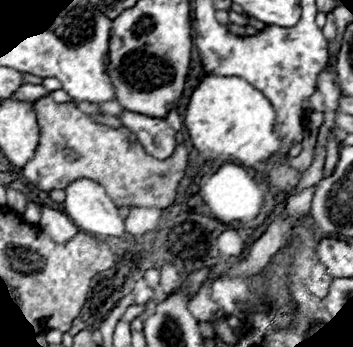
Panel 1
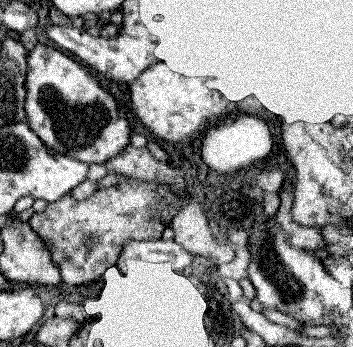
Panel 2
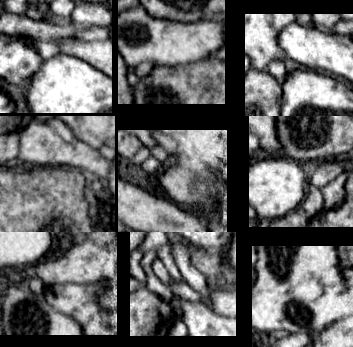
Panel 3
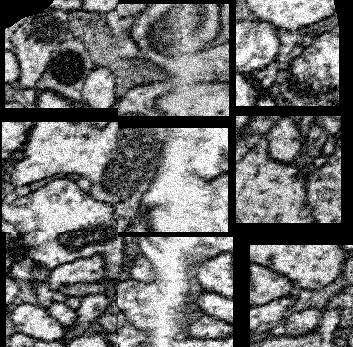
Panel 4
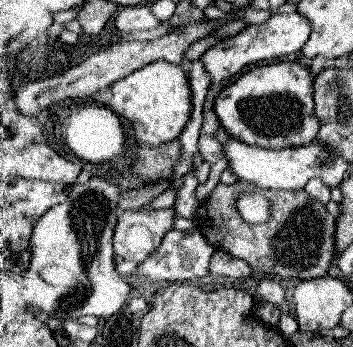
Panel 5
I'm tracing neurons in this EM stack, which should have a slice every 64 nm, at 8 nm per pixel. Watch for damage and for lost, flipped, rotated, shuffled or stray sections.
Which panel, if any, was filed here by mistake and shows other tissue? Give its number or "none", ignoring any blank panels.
4

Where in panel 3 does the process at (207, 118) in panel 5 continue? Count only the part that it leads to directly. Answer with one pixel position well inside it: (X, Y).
(157, 236)

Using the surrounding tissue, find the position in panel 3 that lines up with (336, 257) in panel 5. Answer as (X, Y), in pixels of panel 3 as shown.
(264, 137)

